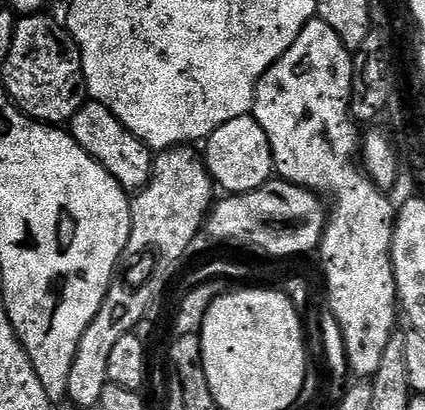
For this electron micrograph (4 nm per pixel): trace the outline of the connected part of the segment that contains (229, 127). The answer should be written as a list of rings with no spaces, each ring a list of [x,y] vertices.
[[[252,113],[239,116],[239,120],[227,120],[227,124],[216,130],[204,146],[203,161],[209,177],[229,194],[249,194],[253,190],[261,189],[274,177],[271,140],[267,140],[267,132],[259,128]]]

